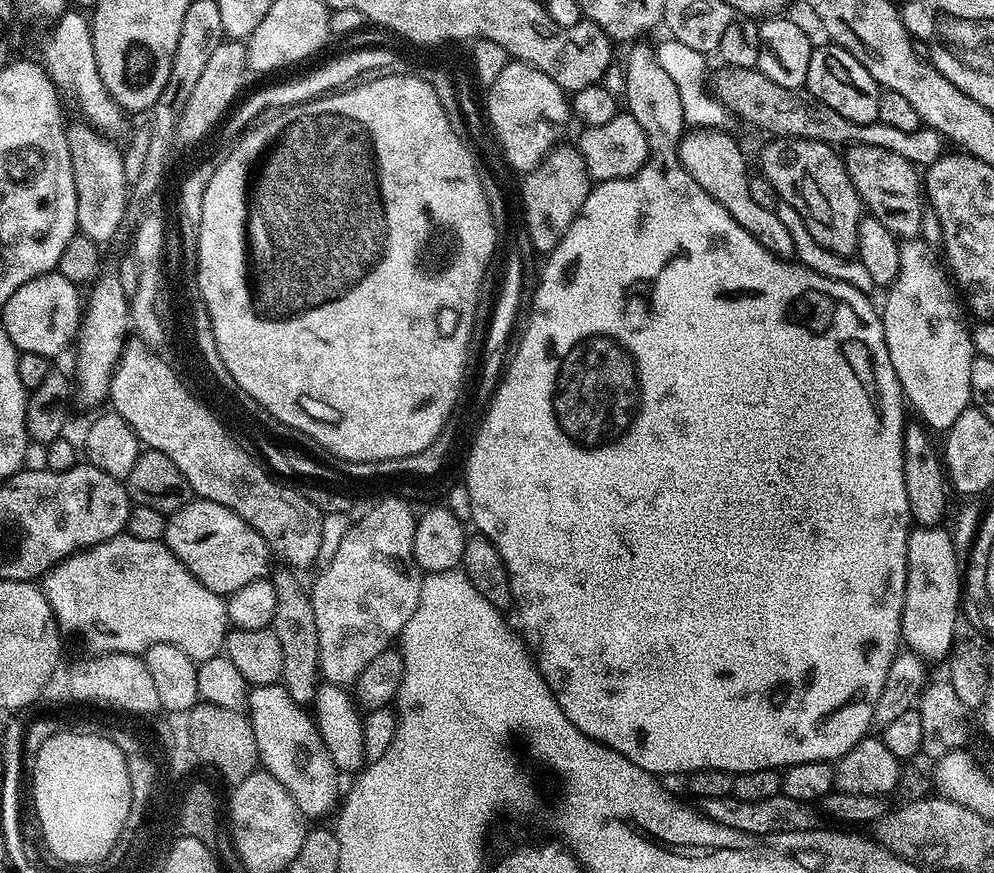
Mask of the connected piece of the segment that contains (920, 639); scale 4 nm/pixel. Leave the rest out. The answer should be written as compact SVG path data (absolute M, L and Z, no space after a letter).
M917 527L909 531L906 594L900 630L903 643L924 662L943 661L957 639L956 612L958 616L962 608L962 560L956 557L956 551L958 545L947 527Z

